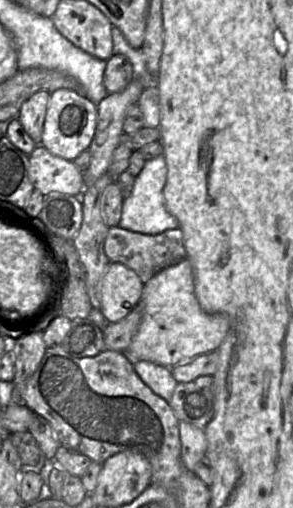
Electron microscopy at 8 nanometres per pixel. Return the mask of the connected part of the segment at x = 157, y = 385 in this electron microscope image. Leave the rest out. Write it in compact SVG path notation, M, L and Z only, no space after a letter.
M138 361L133 367L140 379L156 395L167 403L170 402L177 385L170 368L149 361Z

